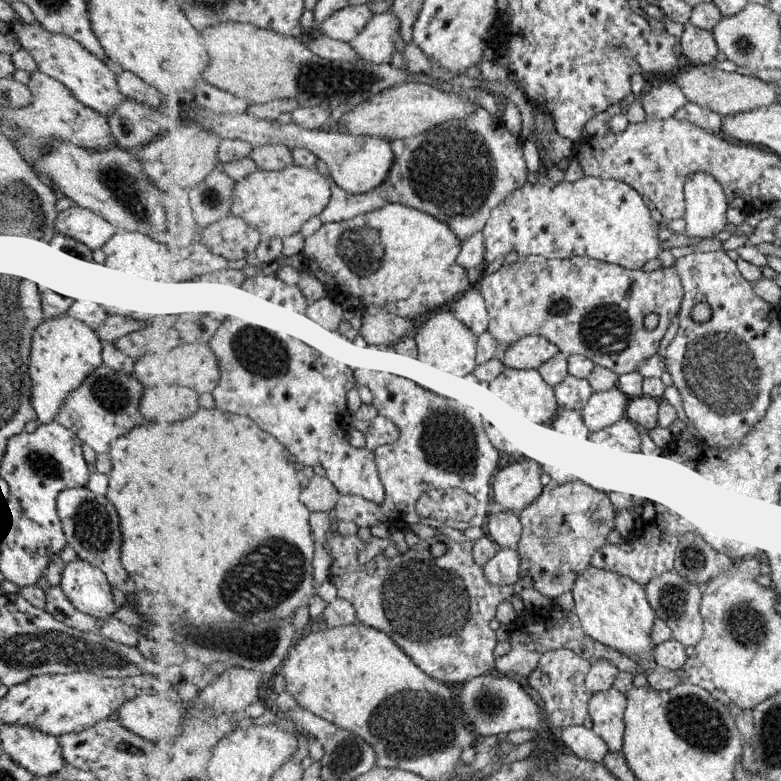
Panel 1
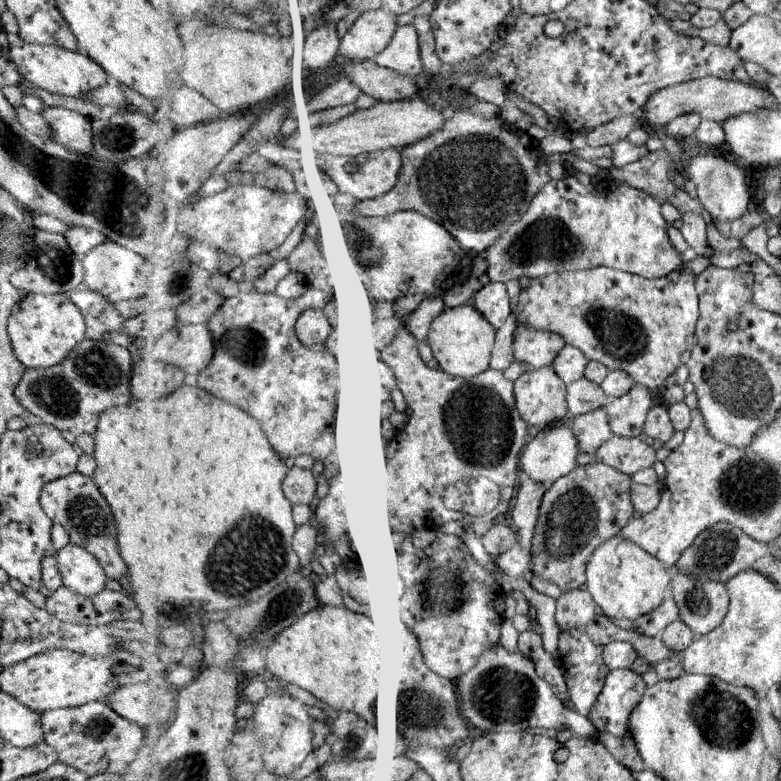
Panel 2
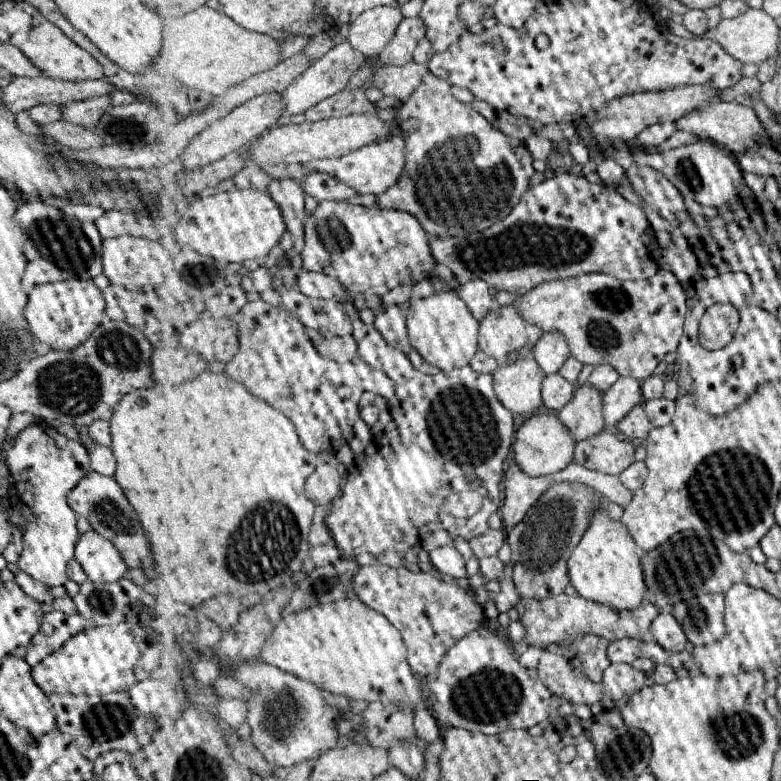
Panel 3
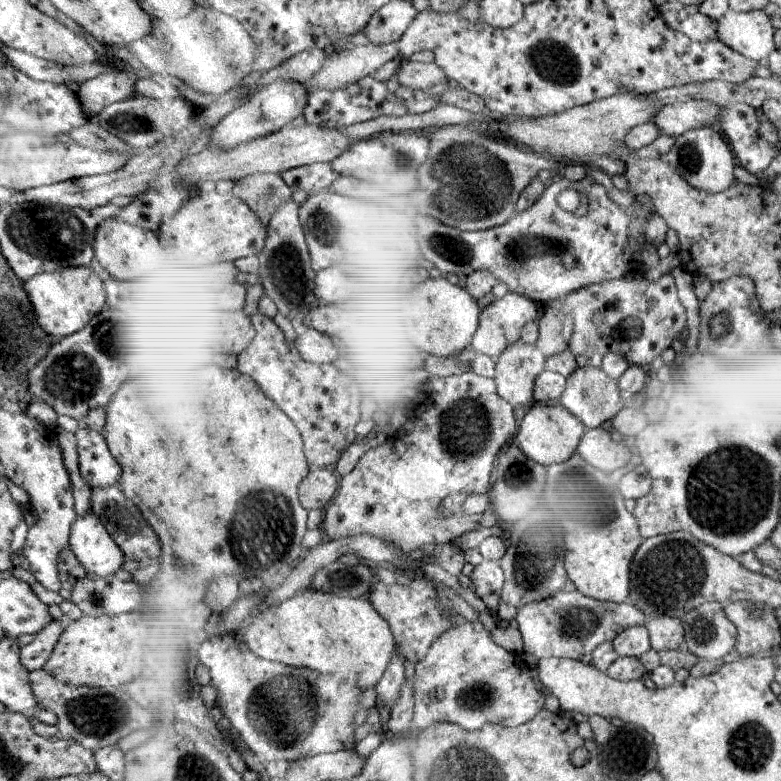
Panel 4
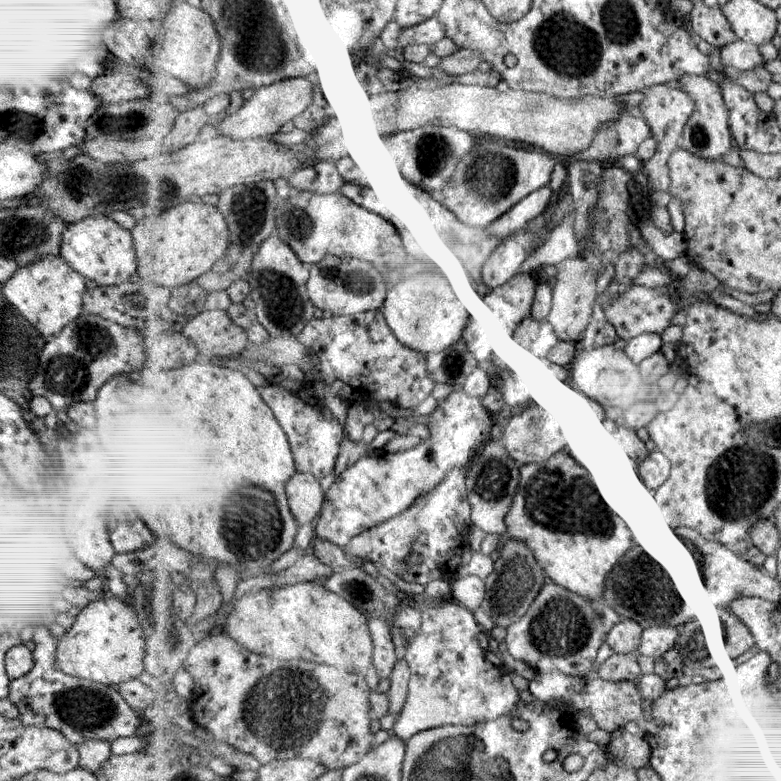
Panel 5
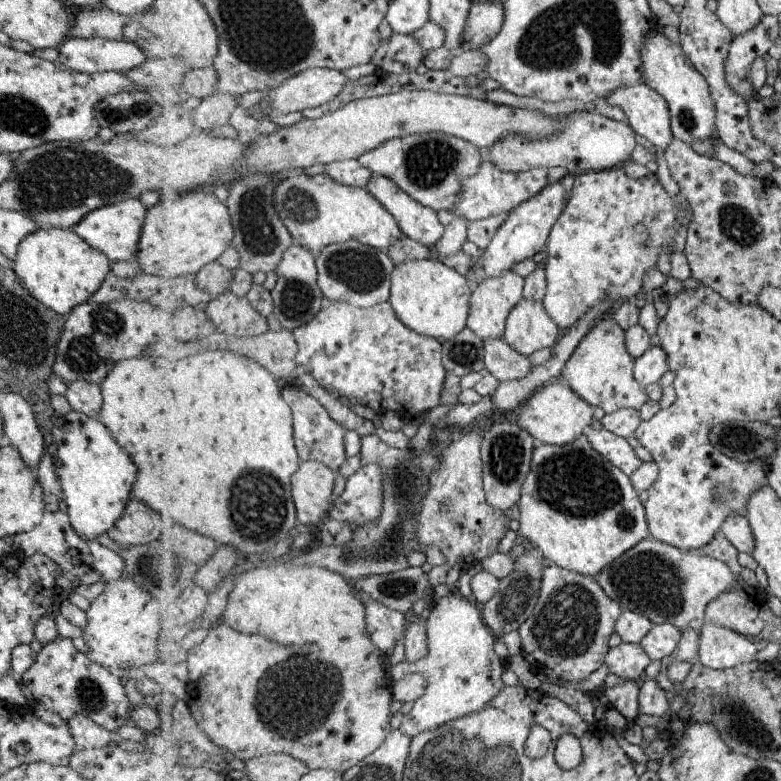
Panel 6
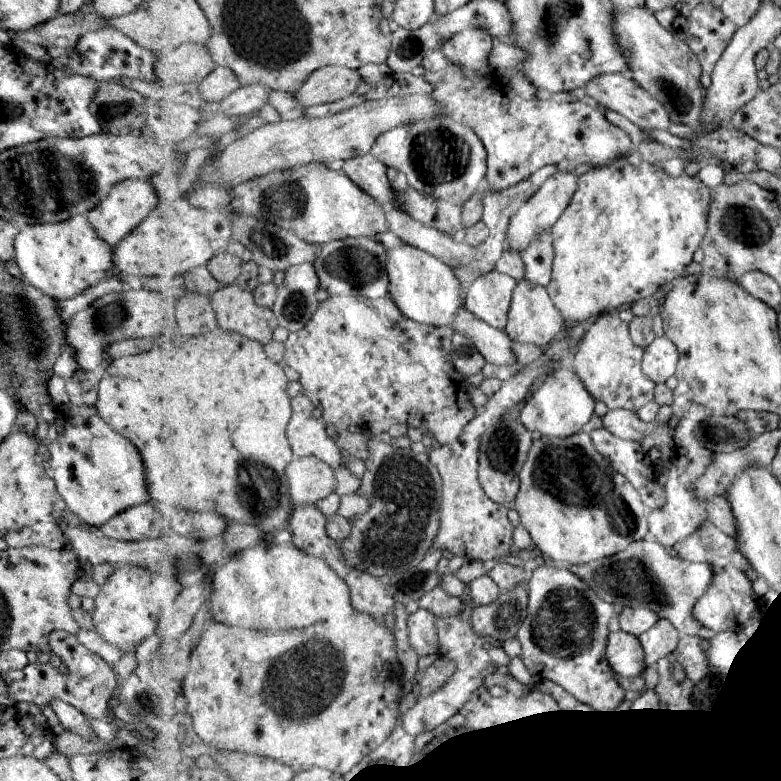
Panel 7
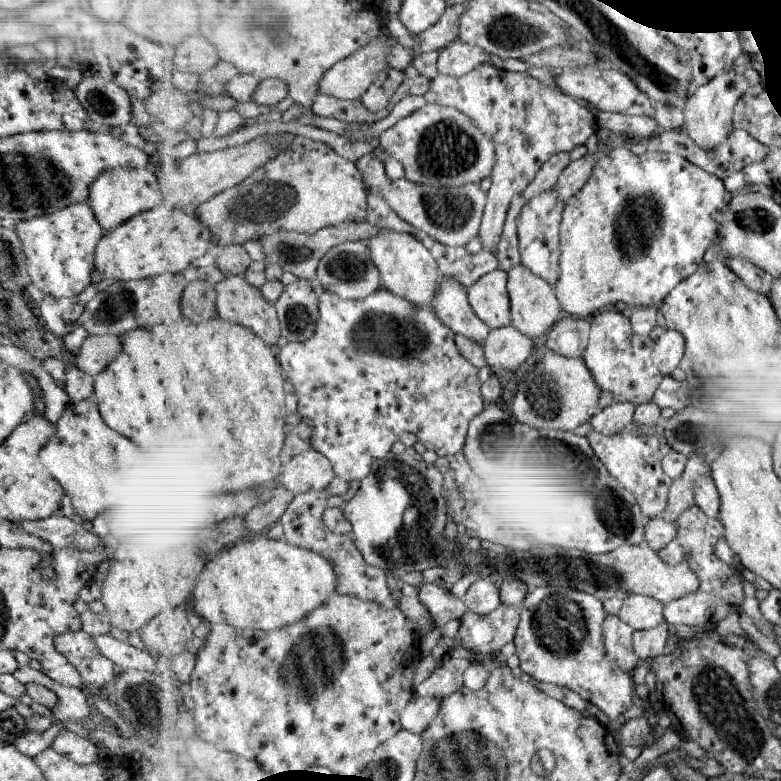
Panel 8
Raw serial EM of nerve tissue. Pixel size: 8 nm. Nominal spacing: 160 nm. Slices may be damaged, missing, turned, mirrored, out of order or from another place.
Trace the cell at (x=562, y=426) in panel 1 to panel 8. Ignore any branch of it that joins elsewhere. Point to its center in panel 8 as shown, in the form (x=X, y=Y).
(x=622, y=362)

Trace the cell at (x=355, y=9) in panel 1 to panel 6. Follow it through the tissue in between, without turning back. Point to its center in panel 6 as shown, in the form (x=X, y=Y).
(x=411, y=11)

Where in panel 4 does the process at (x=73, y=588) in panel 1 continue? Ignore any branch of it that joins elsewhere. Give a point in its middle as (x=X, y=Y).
(x=94, y=550)

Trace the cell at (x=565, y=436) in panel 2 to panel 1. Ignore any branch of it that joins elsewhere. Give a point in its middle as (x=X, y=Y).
(x=517, y=486)

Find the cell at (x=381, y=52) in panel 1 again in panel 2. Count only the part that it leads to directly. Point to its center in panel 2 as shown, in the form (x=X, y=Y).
(x=404, y=56)

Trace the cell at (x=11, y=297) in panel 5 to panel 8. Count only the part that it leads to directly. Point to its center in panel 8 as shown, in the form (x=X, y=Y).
(x=59, y=247)

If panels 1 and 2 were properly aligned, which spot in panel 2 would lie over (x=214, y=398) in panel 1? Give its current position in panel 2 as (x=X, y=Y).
(x=198, y=388)

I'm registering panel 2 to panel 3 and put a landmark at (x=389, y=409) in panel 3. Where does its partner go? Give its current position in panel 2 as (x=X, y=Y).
(x=408, y=407)

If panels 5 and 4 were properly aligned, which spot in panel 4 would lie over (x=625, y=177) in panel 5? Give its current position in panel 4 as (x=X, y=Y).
(x=616, y=183)

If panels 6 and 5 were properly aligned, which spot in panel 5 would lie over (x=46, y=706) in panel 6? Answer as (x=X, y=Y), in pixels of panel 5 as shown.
(x=37, y=711)

